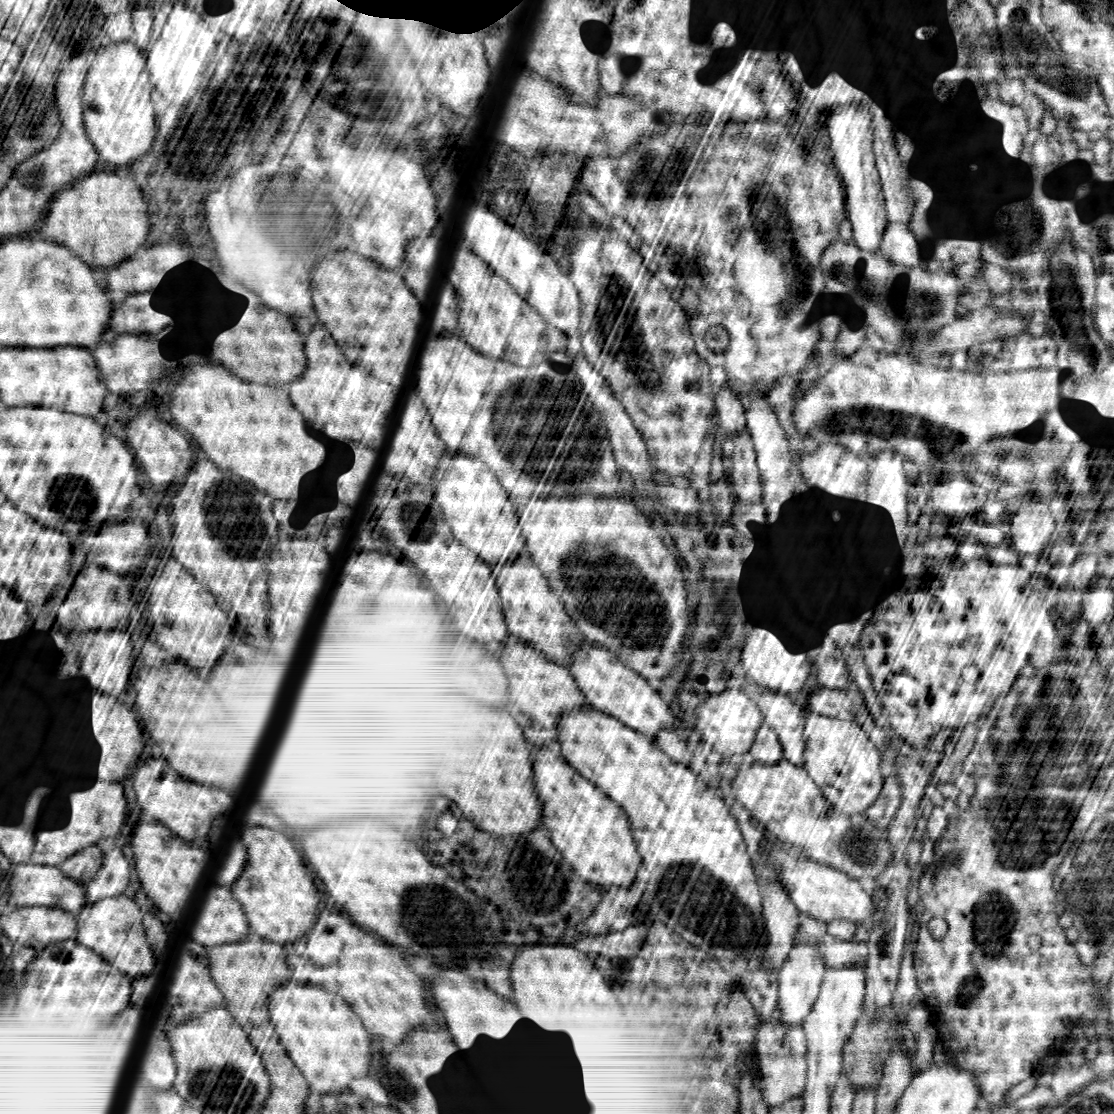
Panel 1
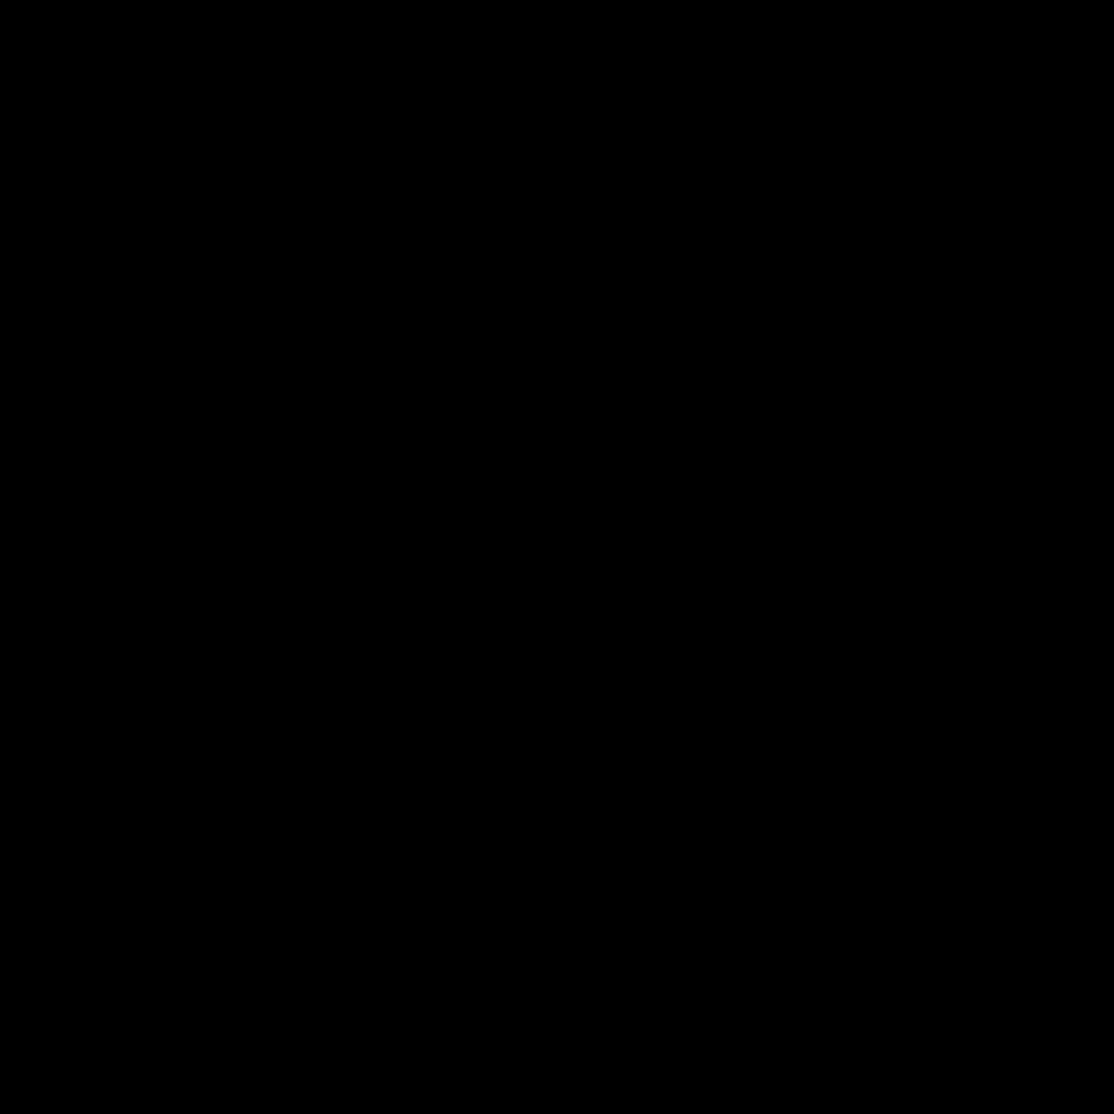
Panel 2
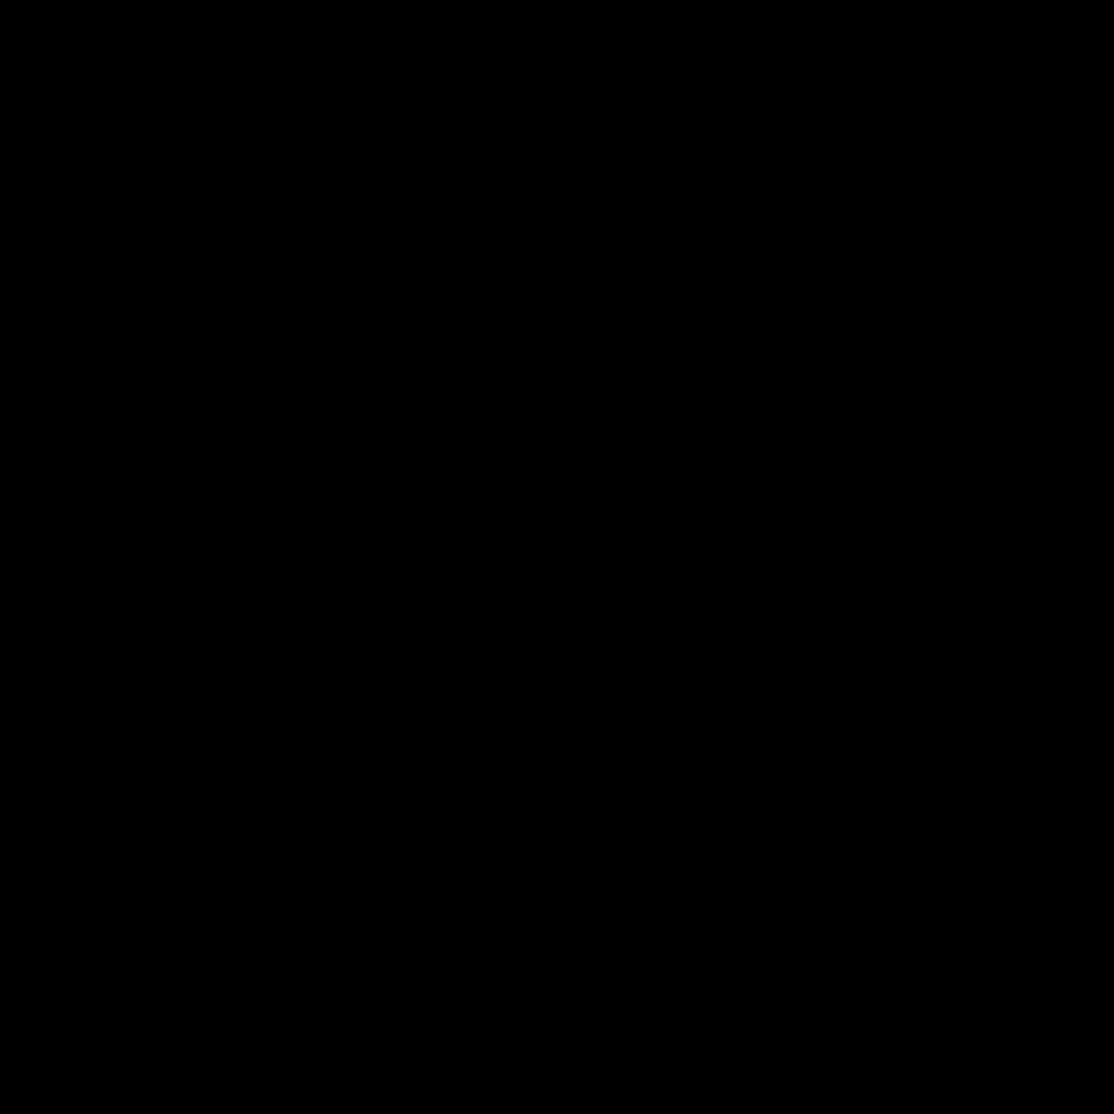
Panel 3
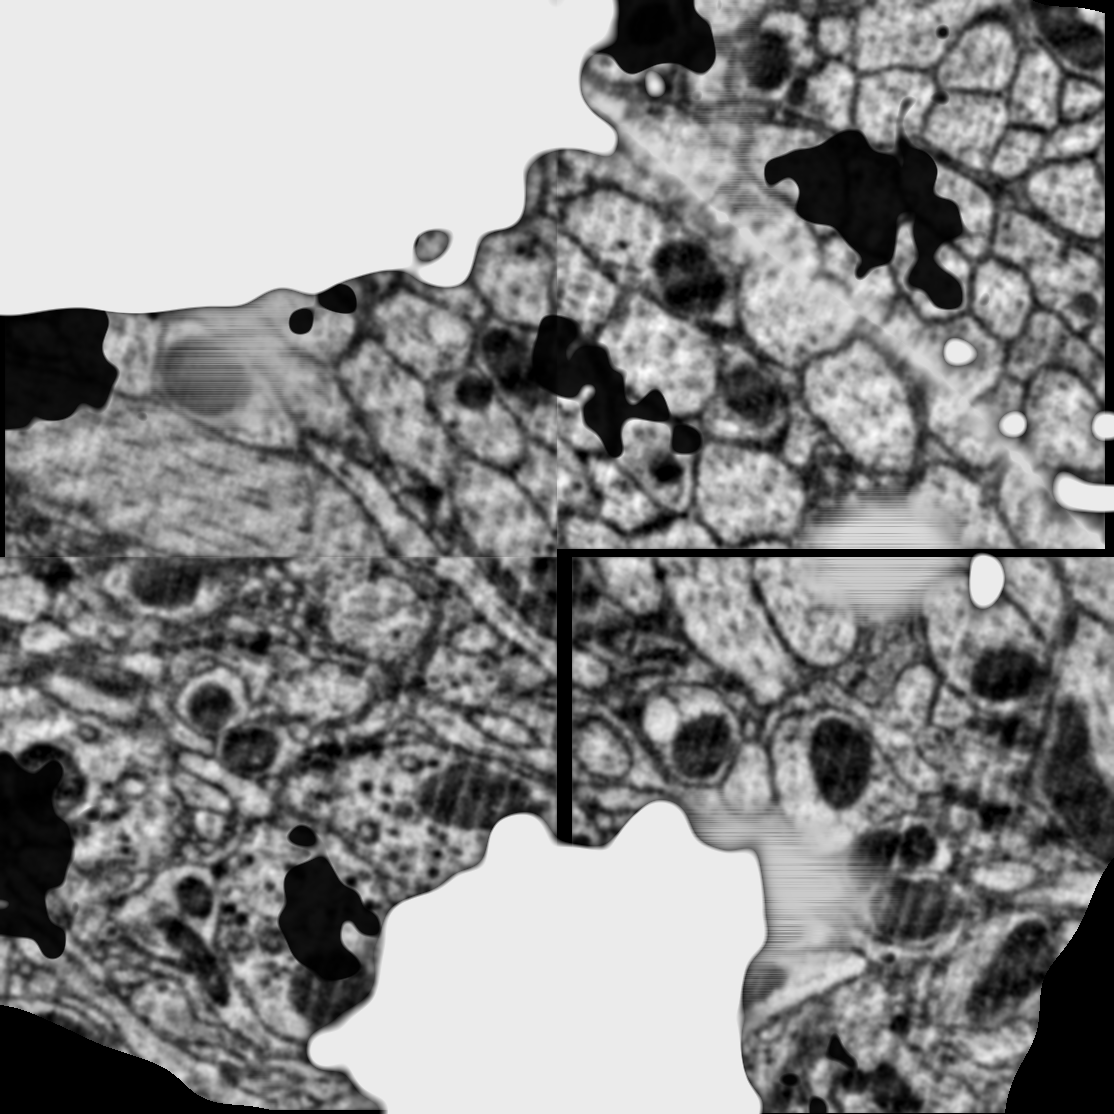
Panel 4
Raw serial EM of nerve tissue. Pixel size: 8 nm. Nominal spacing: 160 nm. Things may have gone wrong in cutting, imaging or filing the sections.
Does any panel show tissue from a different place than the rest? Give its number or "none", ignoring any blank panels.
none

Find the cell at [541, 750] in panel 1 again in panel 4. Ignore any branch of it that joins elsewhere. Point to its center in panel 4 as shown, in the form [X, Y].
[811, 606]

